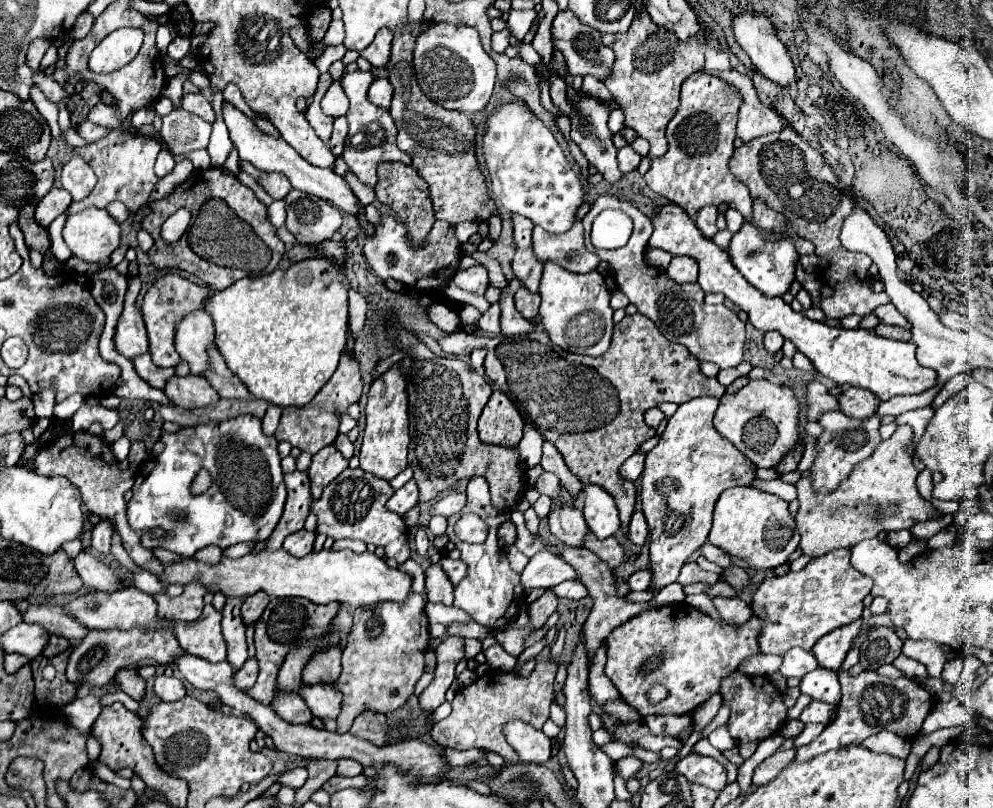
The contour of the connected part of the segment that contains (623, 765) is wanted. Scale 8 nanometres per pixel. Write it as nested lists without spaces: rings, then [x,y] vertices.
[[[622,758],[622,760],[618,760],[618,764],[616,764],[616,772],[624,778],[624,780],[628,780],[630,776],[634,776],[638,770],[640,770],[640,766],[642,766],[642,762],[638,760],[638,758]]]

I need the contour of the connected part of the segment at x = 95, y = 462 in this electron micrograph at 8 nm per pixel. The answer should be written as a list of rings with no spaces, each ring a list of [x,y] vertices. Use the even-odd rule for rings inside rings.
[[[90,432],[64,434],[60,438],[56,438],[54,444],[50,444],[38,452],[38,456],[34,458],[32,470],[36,474],[42,474],[42,476],[64,476],[64,478],[68,478],[80,490],[82,502],[88,506],[90,512],[114,520],[116,532],[120,534],[122,544],[124,544],[126,552],[130,554],[130,558],[138,566],[146,568],[148,572],[152,572],[156,576],[164,574],[164,564],[150,550],[140,548],[140,536],[136,536],[136,532],[132,532],[132,528],[128,528],[128,520],[124,516],[124,506],[126,506],[124,492],[132,488],[134,478],[130,472],[124,472],[118,468],[118,460],[114,456],[112,444],[108,448],[108,442],[102,436],[94,436]]]

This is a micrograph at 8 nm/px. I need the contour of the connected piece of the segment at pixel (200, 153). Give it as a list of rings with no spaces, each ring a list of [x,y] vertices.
[[[206,149],[194,150],[188,154],[178,155],[176,157],[177,157],[176,162],[179,162],[180,160],[183,160],[185,158],[191,160],[195,170],[199,169],[205,170],[208,167],[209,168],[211,167],[210,156]]]

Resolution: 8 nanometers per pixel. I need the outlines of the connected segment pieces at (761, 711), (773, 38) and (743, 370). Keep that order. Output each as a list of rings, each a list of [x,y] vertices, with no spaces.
[[[732,672],[730,676],[726,676],[726,680],[722,680],[722,688],[720,694],[724,700],[730,700],[730,720],[728,720],[728,732],[730,736],[742,744],[742,742],[750,742],[750,740],[764,740],[772,734],[776,734],[784,722],[786,722],[786,704],[784,698],[780,694],[780,690],[764,676],[744,676],[740,672]]]
[[[742,14],[742,16],[734,18],[734,36],[736,36],[736,42],[742,46],[742,50],[750,56],[752,64],[756,66],[756,70],[760,74],[764,74],[766,78],[770,78],[772,82],[776,82],[784,88],[790,86],[792,82],[796,82],[796,72],[794,72],[794,64],[790,60],[790,54],[788,54],[786,46],[778,40],[776,30],[766,16]]]
[[[742,362],[742,364],[740,364],[740,366],[736,366],[736,368],[721,369],[716,378],[718,378],[718,382],[720,382],[720,384],[727,387],[736,378],[740,378],[740,376],[744,376],[744,374],[749,374],[752,368],[754,368],[752,364],[748,364],[748,362]]]

